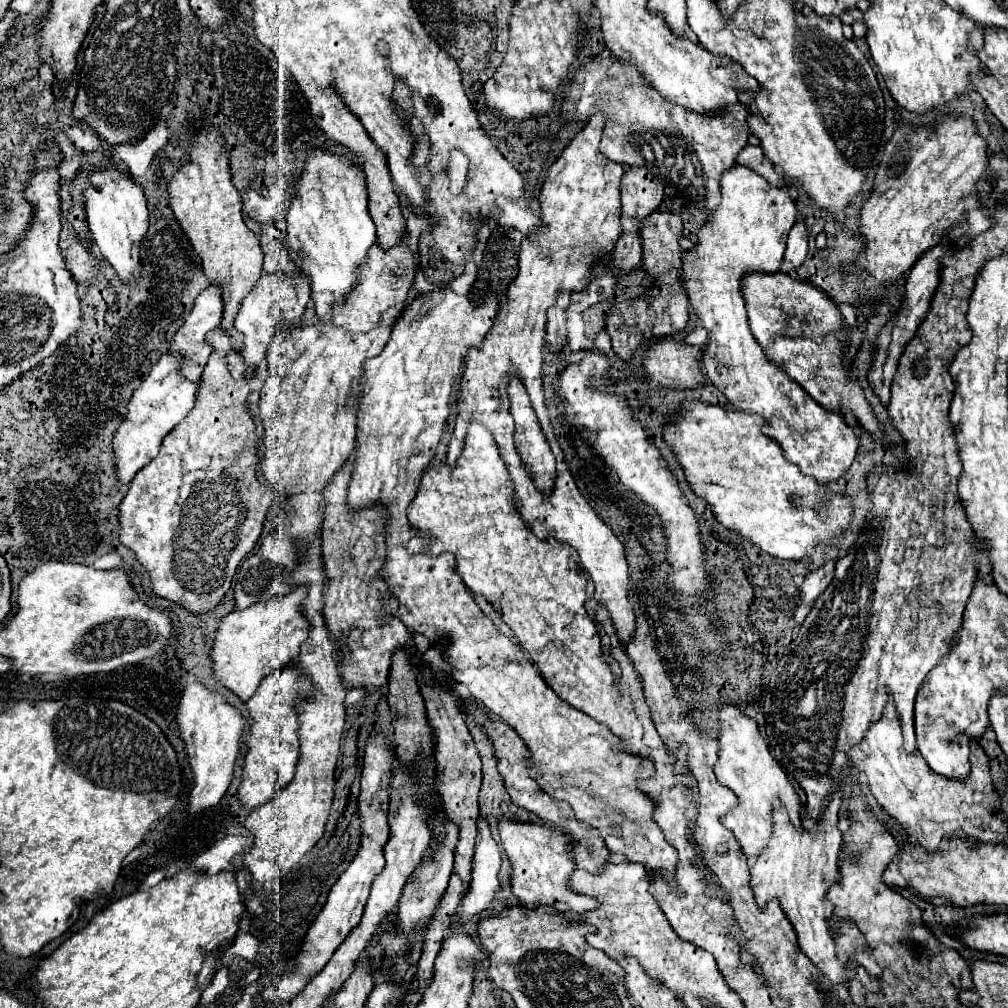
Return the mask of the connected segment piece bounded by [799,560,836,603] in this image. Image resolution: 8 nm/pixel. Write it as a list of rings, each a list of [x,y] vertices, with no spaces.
[[[830,560],[820,568],[810,572],[804,579],[801,590],[802,603],[814,602],[829,586],[834,576],[836,560]]]

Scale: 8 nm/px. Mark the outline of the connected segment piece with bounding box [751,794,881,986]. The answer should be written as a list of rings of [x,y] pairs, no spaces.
[[[835,794],[835,798],[829,802],[829,808],[823,812],[819,820],[819,826],[817,826],[819,830],[797,832],[787,812],[779,806],[779,802],[775,802],[773,836],[767,848],[763,850],[763,854],[757,858],[755,866],[751,868],[751,882],[753,882],[757,906],[763,908],[769,898],[779,898],[785,916],[795,928],[799,948],[829,978],[833,986],[847,984],[851,980],[853,974],[845,970],[847,960],[855,960],[857,964],[863,964],[871,976],[877,976],[877,978],[881,976],[881,968],[871,956],[867,942],[863,934],[857,930],[857,926],[853,922],[841,922],[837,926],[839,932],[833,932],[829,924],[833,906],[827,902],[825,892],[839,878],[839,868],[837,868],[837,858],[839,858],[839,848],[841,848],[841,830],[837,826],[839,806],[841,806],[841,796]]]

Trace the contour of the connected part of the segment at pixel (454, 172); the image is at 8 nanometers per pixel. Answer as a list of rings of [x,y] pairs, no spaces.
[[[453,150],[451,160],[449,160],[449,168],[447,168],[447,176],[451,180],[451,192],[453,194],[463,192],[463,186],[467,180],[467,166],[469,166],[469,158],[463,152]]]

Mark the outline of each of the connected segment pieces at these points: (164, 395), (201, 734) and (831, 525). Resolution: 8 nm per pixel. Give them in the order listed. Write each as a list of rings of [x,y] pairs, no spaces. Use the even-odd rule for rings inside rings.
[[[165,352],[151,368],[149,376],[139,384],[127,404],[127,418],[113,436],[113,448],[117,456],[117,478],[123,488],[129,486],[133,476],[157,456],[163,438],[191,412],[195,406],[201,380],[187,380],[181,374],[181,354]]]
[[[191,680],[185,686],[177,708],[177,722],[195,778],[195,788],[191,790],[189,802],[189,810],[195,814],[203,808],[215,806],[227,792],[243,744],[243,734],[249,728],[249,720],[241,714],[241,710],[229,704],[223,694],[211,690],[199,680]]]
[[[689,400],[683,402],[681,416],[663,430],[663,436],[675,452],[693,492],[711,504],[715,518],[723,526],[749,538],[773,558],[803,560],[807,550],[831,546],[833,540],[851,526],[855,504],[847,494],[819,494],[823,486],[815,478],[801,474],[801,468],[785,458],[781,446],[777,446],[773,438],[761,434],[761,426],[765,426],[765,418],[759,414],[725,412],[719,406]]]

